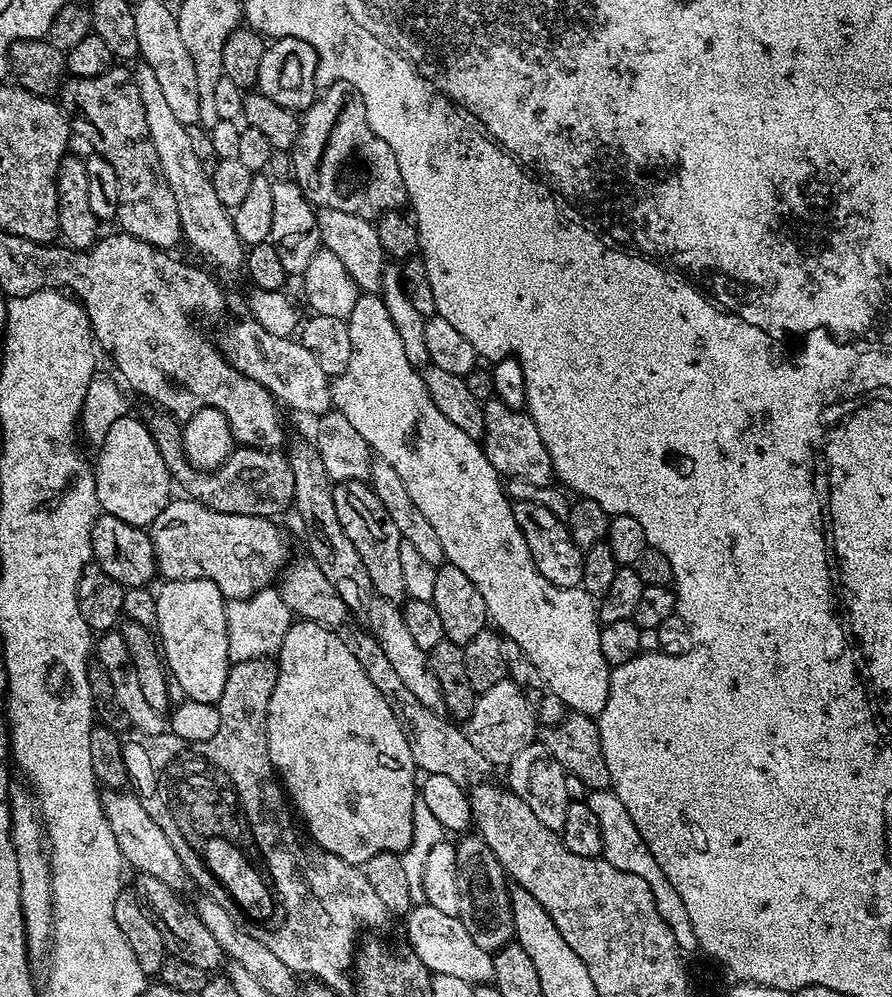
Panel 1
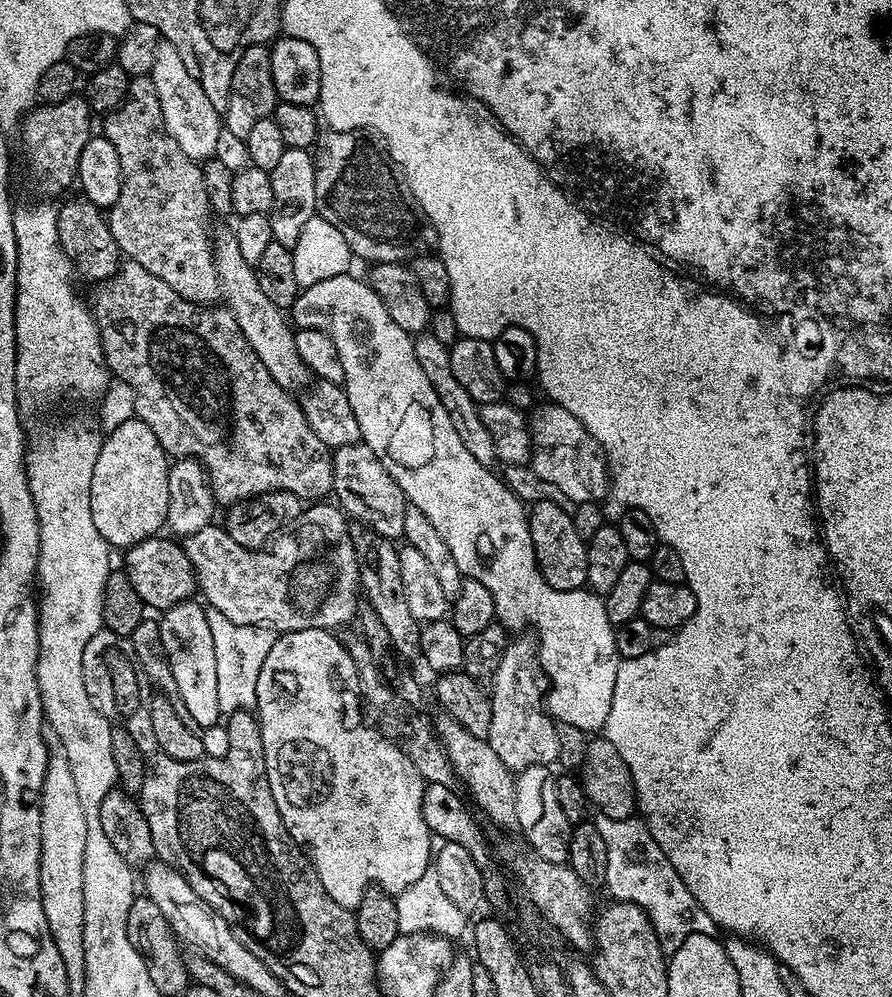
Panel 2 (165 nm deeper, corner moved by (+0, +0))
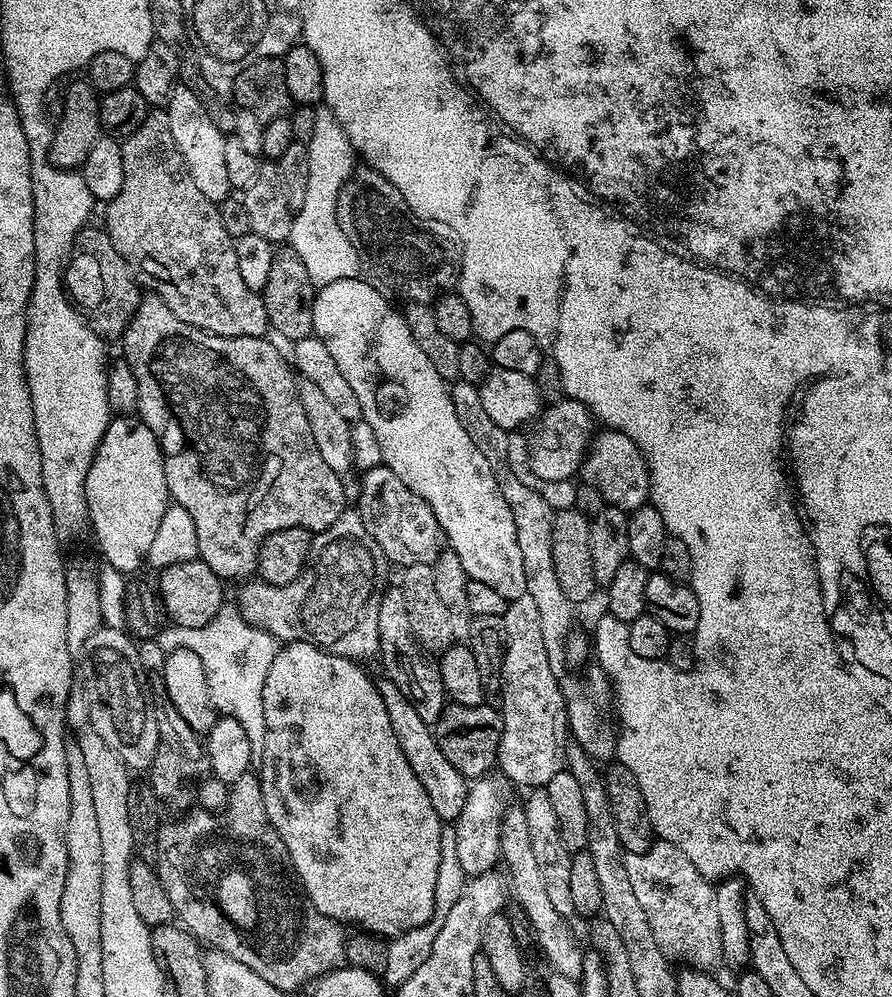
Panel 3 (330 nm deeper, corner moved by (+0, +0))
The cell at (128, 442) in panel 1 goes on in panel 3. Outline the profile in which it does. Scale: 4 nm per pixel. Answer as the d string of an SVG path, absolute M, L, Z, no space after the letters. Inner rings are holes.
M117 415L111 421L90 470L86 474L86 506L91 535L96 535L96 544L104 555L103 563L116 568L121 574L132 574L136 567L147 561L154 534L162 523L162 514L166 514L170 497L164 473L164 453L160 451L158 438L135 415Z

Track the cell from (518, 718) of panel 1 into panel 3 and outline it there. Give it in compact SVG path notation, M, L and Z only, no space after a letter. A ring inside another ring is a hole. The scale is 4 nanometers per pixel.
M525 594L508 601L508 608L503 617L506 626L506 646L498 697L498 711L502 718L502 742L496 755L498 768L504 779L515 787L517 784L518 787L524 788L523 790L540 790L547 786L550 778L561 772L566 764L564 749L569 743L570 733L562 680L561 677L556 677L559 676L557 669L550 666L550 658L546 654L546 642L542 642L542 621L534 598Z

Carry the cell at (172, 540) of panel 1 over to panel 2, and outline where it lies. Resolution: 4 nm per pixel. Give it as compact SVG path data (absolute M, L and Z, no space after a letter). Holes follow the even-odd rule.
M316 502L305 507L294 531L285 531L267 546L255 550L238 546L223 526L209 526L183 537L184 552L196 571L199 595L204 595L203 599L211 607L222 610L230 622L242 626L267 625L280 634L311 628L340 630L348 626L343 624L351 620L353 623L358 616L358 597L362 592L360 559L354 550L349 517L335 503L328 503Z

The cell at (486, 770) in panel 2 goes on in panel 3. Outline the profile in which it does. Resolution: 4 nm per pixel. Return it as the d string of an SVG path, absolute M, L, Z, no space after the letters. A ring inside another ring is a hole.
M510 806L504 811L500 831L500 858L503 867L508 867L506 880L510 885L511 899L514 904L516 900L517 906L524 911L524 916L536 935L536 944L540 947L541 954L548 959L551 971L557 976L579 981L586 952L585 949L580 949L580 944L568 925L571 923L562 914L558 914L558 910L546 895L546 885L542 873L538 871L538 862L534 859L534 845L530 843L530 830L526 830L526 814L523 807Z

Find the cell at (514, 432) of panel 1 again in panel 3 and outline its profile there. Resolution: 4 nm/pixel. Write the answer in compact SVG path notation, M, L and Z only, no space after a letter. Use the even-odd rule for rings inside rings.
M600 430L595 433L592 447L580 463L578 476L583 483L594 486L594 490L602 494L605 505L630 514L635 508L649 503L652 487L648 463L644 461L642 450L638 450L636 443L621 432Z

